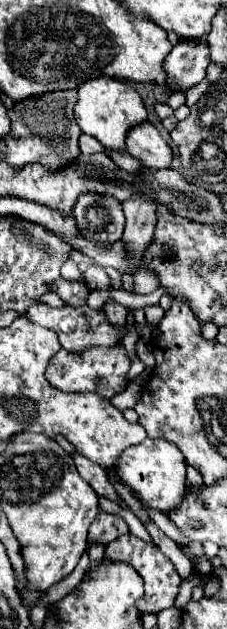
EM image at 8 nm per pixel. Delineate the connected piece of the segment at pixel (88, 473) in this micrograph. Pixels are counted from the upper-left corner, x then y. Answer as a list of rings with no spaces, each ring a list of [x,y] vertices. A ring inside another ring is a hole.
[[[77,450],[71,454],[71,458],[73,458],[75,466],[77,466],[77,472],[83,476],[83,480],[87,480],[87,482],[93,486],[93,490],[95,490],[99,496],[105,496],[105,498],[109,498],[109,500],[113,500],[113,502],[119,500],[113,484],[109,482],[109,476],[107,476],[105,468],[101,468],[99,464],[93,464],[89,458],[85,458],[85,456],[79,454]]]

